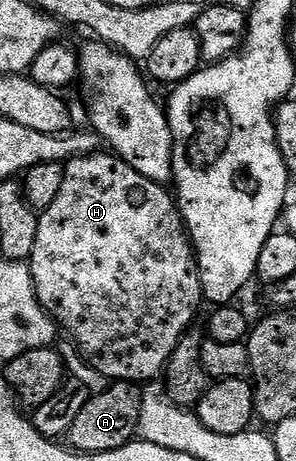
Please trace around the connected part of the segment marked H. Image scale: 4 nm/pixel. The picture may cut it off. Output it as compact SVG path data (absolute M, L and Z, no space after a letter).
M97 152L87 154L81 158L70 158L64 163L64 180L62 189L58 192L54 204L46 208L40 214L38 224L38 240L34 240L34 252L30 259L32 279L34 280L34 292L38 296L40 306L52 317L57 327L62 328L76 341L78 349L84 353L84 358L101 374L104 380L115 380L120 384L137 384L136 382L148 382L165 373L168 361L178 344L189 333L192 321L196 318L200 306L204 302L204 293L200 283L200 266L196 263L196 251L192 248L188 232L184 228L184 220L180 216L180 208L177 199L171 193L168 194L163 185L154 180L146 180L130 164L116 157L111 152Z

